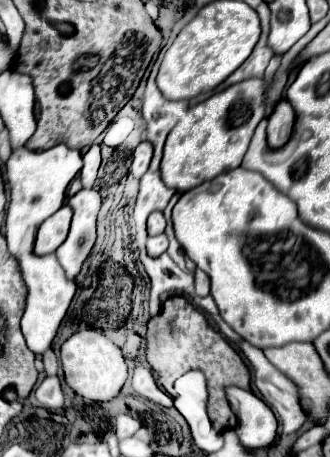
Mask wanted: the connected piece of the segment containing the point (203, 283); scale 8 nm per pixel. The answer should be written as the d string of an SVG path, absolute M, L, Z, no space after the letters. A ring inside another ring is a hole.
M196 268L196 294L198 296L208 296L208 292L210 292L210 280L202 270Z

